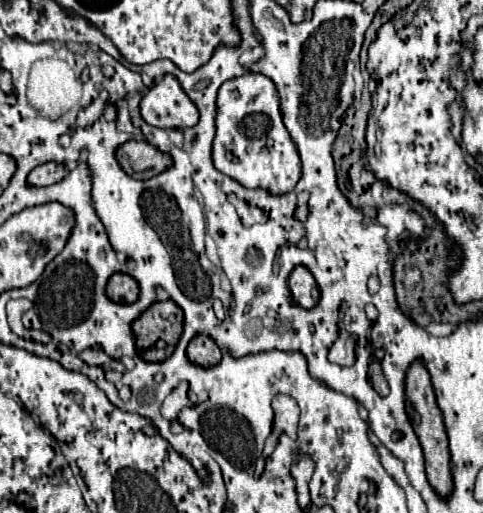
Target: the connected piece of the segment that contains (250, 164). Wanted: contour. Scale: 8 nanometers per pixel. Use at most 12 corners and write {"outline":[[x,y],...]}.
{"outline":[[261,73],[217,91],[213,165],[291,191],[301,161]]}

